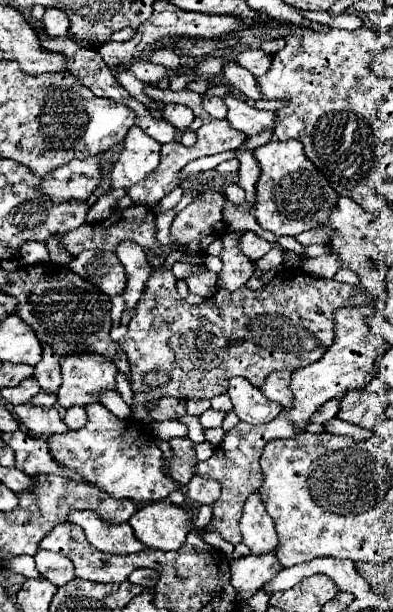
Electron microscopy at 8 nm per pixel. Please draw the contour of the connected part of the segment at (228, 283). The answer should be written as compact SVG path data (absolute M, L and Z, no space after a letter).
M228 232L222 238L224 248L222 248L220 260L224 266L218 274L216 286L222 290L228 290L228 292L242 288L250 280L250 276L254 274L252 262L238 250L238 238L240 236L242 236L242 232Z

